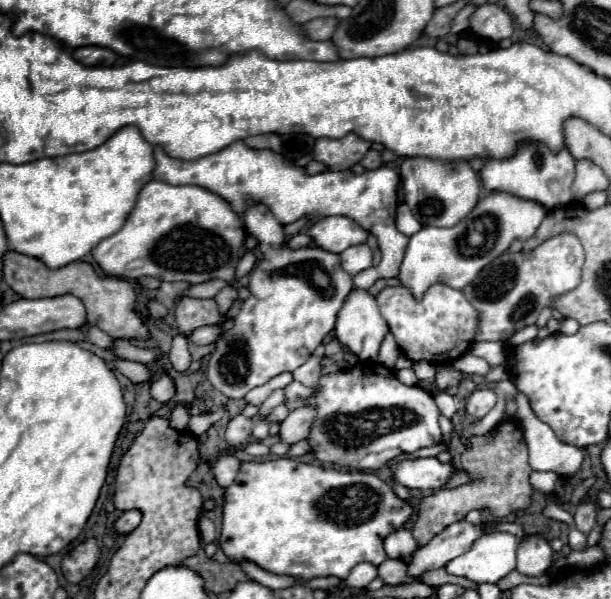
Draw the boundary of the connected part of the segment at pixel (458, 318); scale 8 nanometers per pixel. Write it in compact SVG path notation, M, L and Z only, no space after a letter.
M442 283L432 285L422 301L416 301L404 287L384 287L376 301L400 351L414 363L428 361L432 365L450 365L468 351L480 321L480 313L476 313L464 293Z

